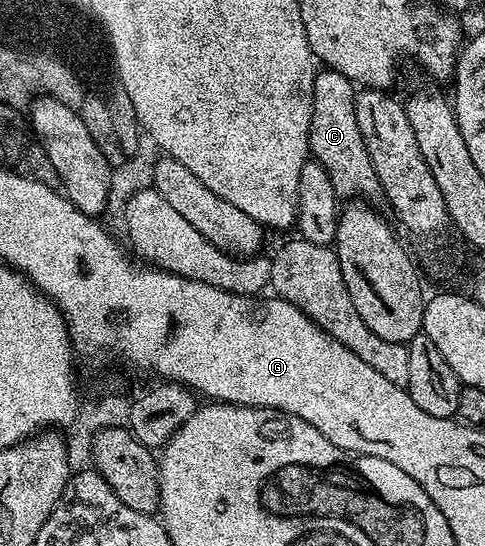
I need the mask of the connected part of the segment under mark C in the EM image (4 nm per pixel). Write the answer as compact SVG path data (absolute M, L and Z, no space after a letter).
M321 68L313 76L313 103L311 104L311 124L309 125L309 153L320 163L331 176L333 190L338 196L369 196L372 190L378 189L377 173L371 164L371 156L367 156L367 148L363 144L363 136L359 132L359 120L355 120L355 83L343 72Z

